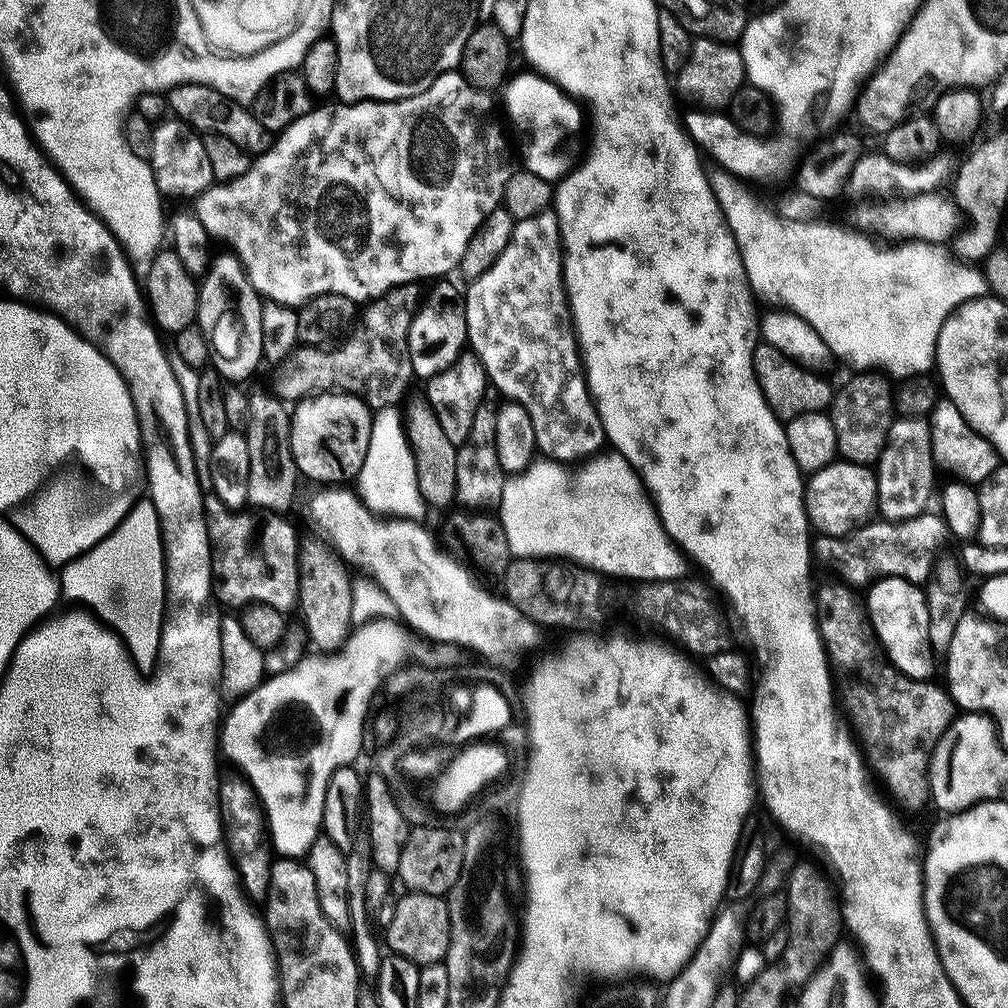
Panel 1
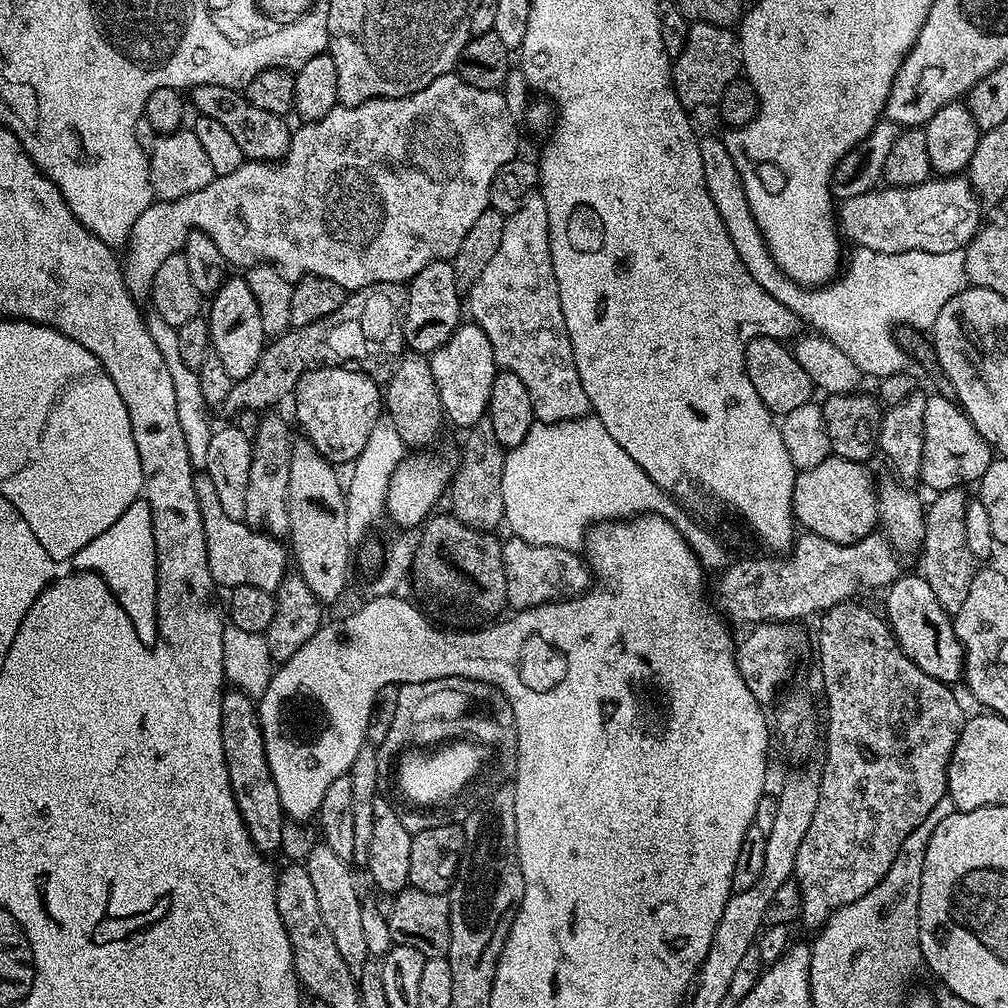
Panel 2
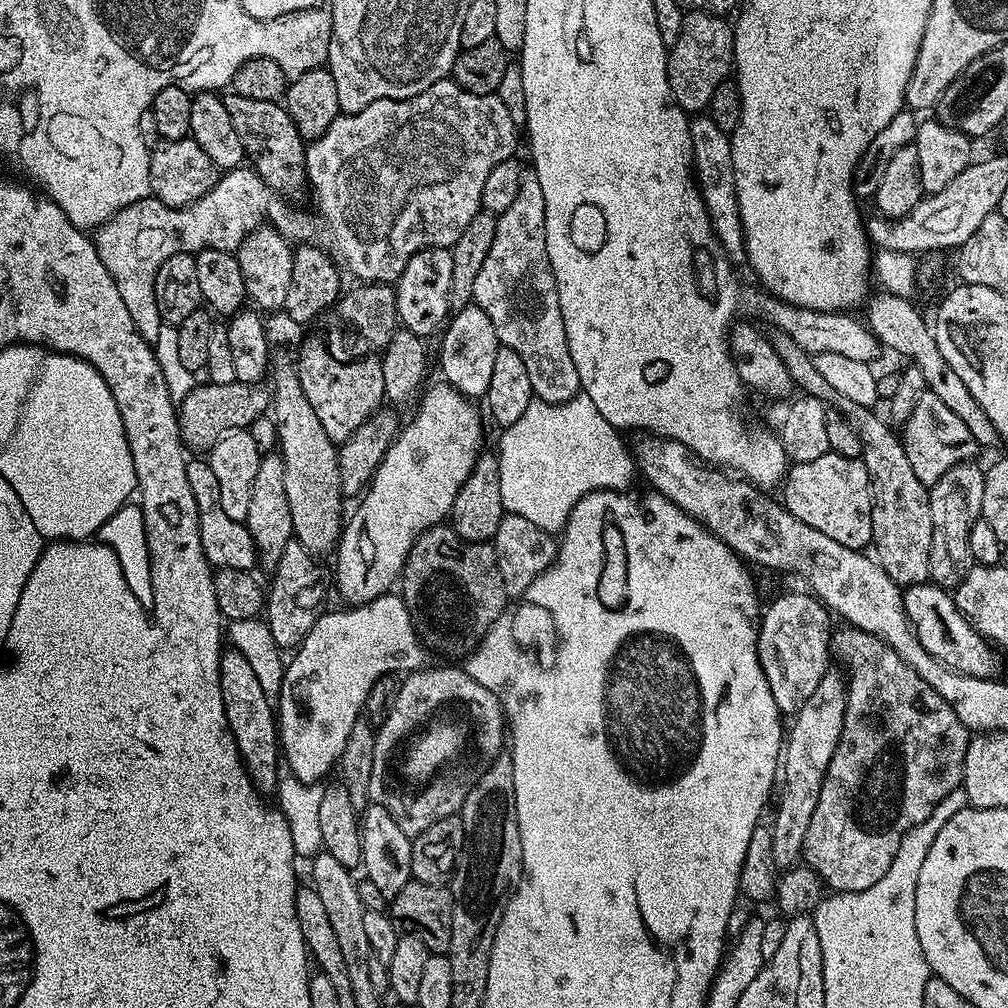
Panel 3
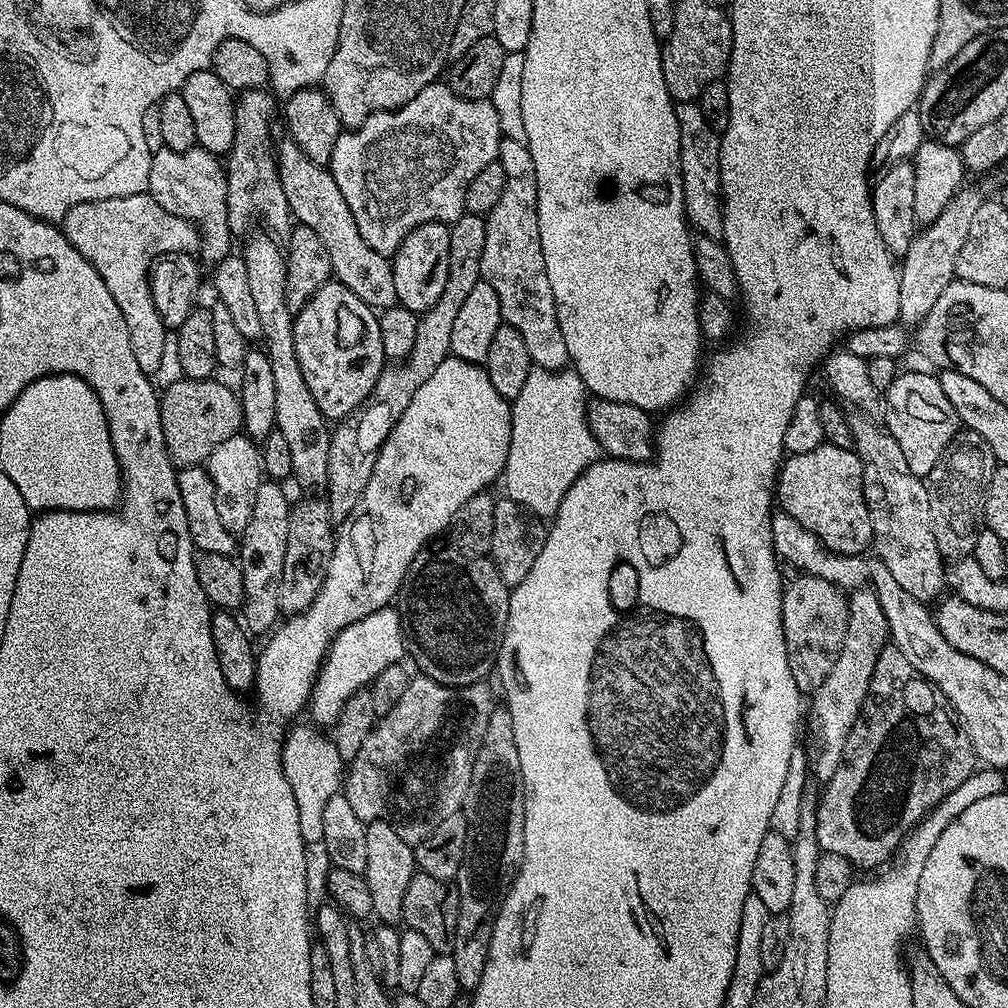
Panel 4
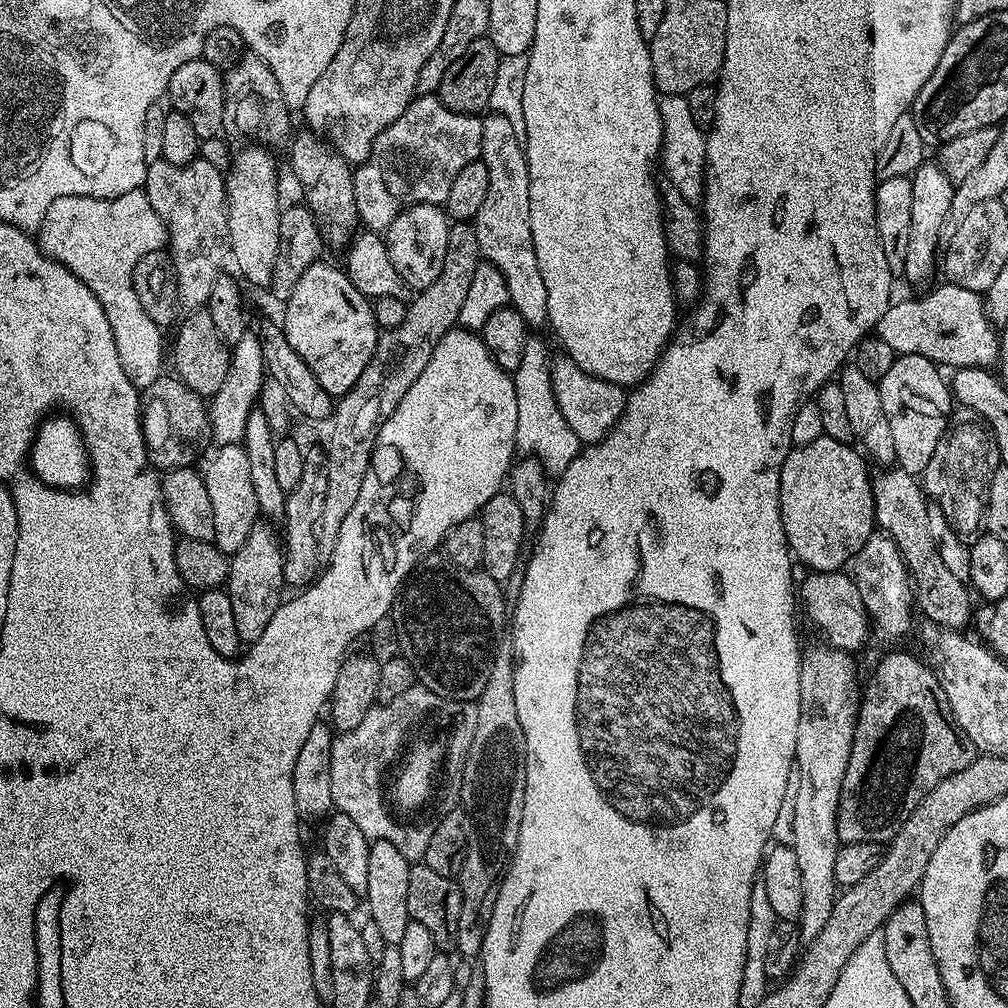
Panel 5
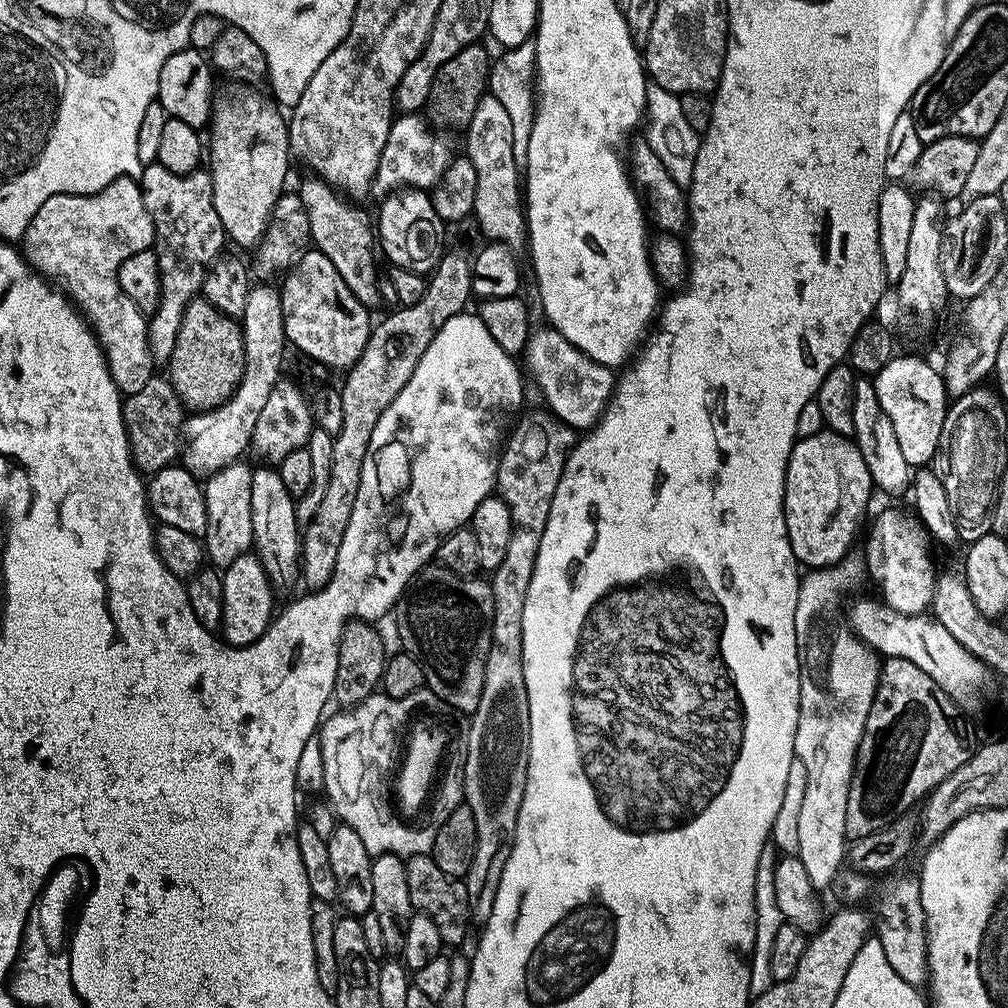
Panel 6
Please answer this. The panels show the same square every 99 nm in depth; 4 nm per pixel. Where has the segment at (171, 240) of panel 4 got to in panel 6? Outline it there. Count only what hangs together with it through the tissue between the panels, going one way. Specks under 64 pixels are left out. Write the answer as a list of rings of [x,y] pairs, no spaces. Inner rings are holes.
[[[119,176],[114,182],[110,182],[110,186],[89,196],[58,194],[54,198],[46,198],[46,202],[38,206],[38,214],[30,218],[30,226],[26,226],[22,237],[24,259],[41,276],[59,286],[68,300],[79,309],[103,349],[104,361],[112,376],[154,374],[148,349],[148,321],[138,310],[138,306],[134,306],[134,302],[126,298],[116,275],[122,262],[130,258],[130,254],[152,248],[155,239],[154,226],[144,205],[144,196],[140,193],[139,183],[131,176]]]

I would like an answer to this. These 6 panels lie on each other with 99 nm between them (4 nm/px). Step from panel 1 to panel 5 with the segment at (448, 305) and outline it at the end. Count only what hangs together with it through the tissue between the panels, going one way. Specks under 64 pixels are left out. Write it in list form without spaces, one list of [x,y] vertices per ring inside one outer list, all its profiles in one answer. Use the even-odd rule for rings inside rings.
[[[412,204],[409,208],[403,208],[398,218],[394,218],[386,230],[386,243],[390,262],[394,262],[394,270],[402,274],[405,289],[422,290],[438,278],[442,261],[446,258],[449,227],[449,217],[435,204]]]

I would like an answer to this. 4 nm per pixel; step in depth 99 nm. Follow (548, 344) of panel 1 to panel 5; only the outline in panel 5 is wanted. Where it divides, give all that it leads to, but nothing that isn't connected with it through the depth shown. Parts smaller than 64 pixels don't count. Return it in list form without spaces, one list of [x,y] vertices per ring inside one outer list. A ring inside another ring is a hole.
[[[495,114],[483,117],[480,159],[490,173],[486,199],[483,200],[474,221],[481,257],[498,270],[502,270],[511,307],[516,308],[518,314],[522,314],[525,322],[529,326],[547,325],[546,282],[542,282],[542,270],[538,266],[534,234],[530,226],[528,153],[523,143],[517,139],[507,118]]]

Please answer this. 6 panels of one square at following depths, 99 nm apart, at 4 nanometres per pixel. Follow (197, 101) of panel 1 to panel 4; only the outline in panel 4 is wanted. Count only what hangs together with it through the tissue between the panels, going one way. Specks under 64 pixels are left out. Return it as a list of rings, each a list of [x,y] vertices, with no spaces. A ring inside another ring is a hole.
[[[284,138],[275,159],[277,174],[291,215],[296,224],[304,224],[314,230],[318,238],[322,238],[322,246],[326,246],[326,254],[330,254],[332,276],[342,286],[354,290],[354,294],[358,294],[358,298],[362,298],[362,302],[366,302],[374,310],[396,306],[398,301],[389,257],[378,254],[362,238],[354,222],[354,214],[350,214],[350,206],[346,206],[346,198],[338,190],[331,171],[304,155],[291,138]]]

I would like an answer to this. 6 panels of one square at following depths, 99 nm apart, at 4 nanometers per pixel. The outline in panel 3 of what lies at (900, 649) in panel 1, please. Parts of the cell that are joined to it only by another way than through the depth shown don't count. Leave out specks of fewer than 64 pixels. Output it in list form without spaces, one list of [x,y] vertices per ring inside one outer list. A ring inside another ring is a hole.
[[[925,582],[903,589],[904,612],[916,634],[916,640],[935,660],[961,676],[991,677],[996,668],[993,645],[985,640],[958,610],[955,599],[937,584]]]

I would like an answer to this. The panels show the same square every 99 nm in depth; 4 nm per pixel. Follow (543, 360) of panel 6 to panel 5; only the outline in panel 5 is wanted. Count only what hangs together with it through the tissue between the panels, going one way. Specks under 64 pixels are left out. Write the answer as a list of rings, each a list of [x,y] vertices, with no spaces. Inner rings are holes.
[[[566,354],[551,361],[553,394],[567,426],[580,440],[581,445],[599,444],[619,422],[626,411],[626,392],[621,385],[611,384],[582,370]]]

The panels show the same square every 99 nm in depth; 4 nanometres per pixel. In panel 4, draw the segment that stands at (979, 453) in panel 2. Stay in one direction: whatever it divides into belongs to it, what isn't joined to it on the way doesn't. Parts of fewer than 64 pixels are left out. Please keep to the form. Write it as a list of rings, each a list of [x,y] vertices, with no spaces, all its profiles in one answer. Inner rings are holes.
[[[904,370],[889,386],[886,393],[886,408],[887,404],[886,431],[894,438],[894,442],[898,442],[902,458],[906,458],[906,466],[910,466],[913,474],[921,478],[928,477],[930,470],[934,470],[938,458],[942,458],[942,454],[958,431],[956,411],[954,406],[950,406],[950,398],[946,398],[946,390],[942,390],[939,379],[933,374]]]

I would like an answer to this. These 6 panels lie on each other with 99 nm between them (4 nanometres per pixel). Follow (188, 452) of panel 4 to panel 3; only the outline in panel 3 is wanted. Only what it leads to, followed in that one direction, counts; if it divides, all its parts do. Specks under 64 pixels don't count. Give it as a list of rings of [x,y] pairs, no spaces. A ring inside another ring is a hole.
[[[236,380],[229,384],[203,383],[197,383],[178,404],[180,439],[185,449],[196,451],[193,453],[207,453],[226,433],[237,428],[249,429],[255,419],[269,411],[272,393],[263,383],[240,384]]]

